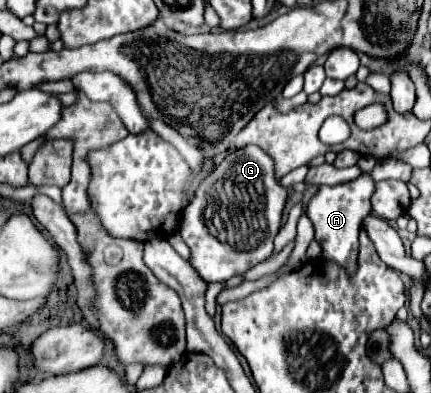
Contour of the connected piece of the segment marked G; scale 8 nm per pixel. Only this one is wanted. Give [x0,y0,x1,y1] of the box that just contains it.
[181,146,287,282]

